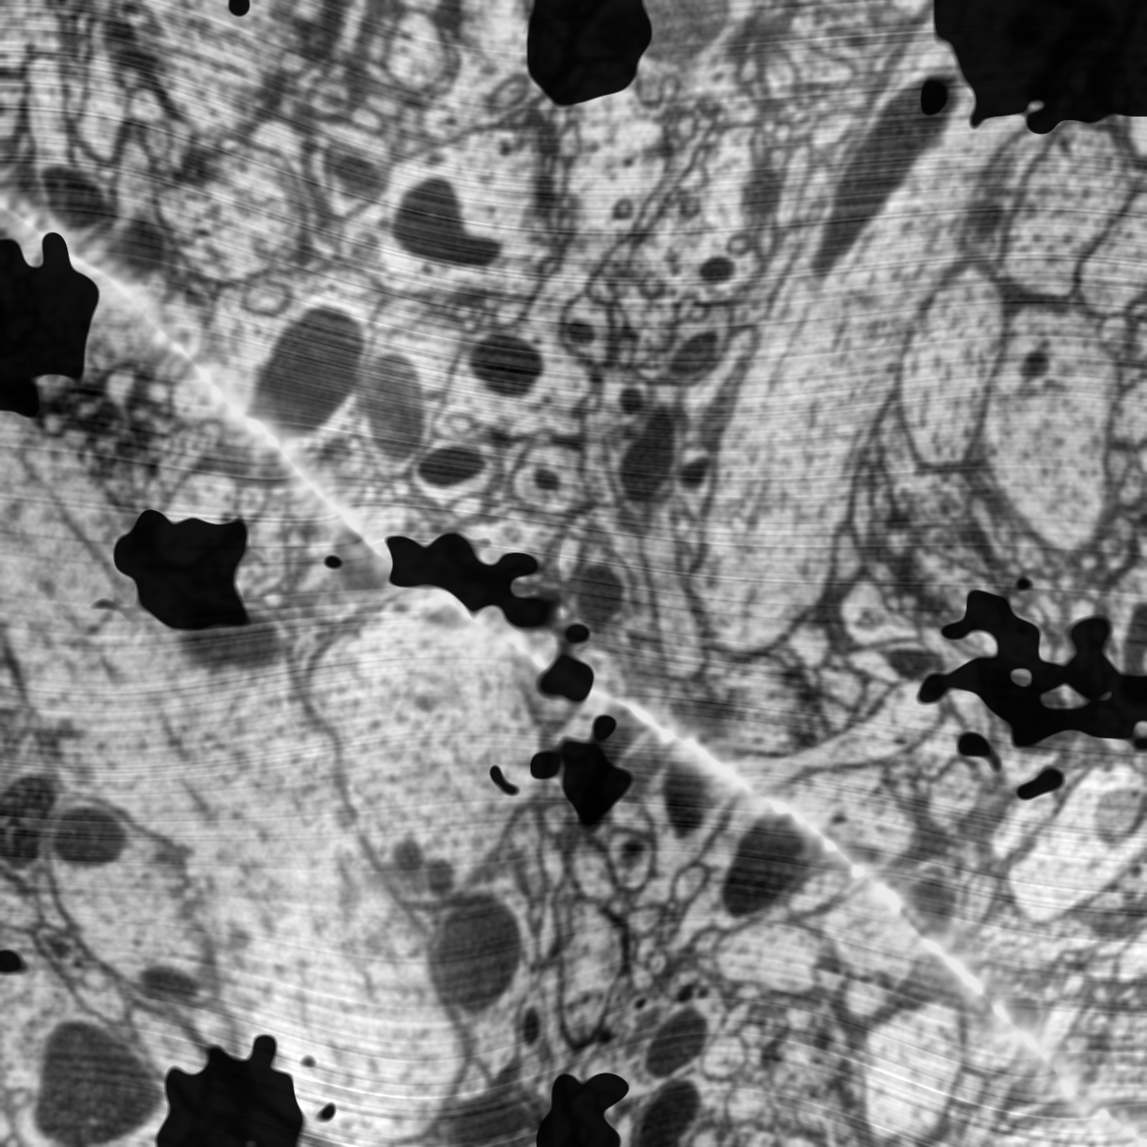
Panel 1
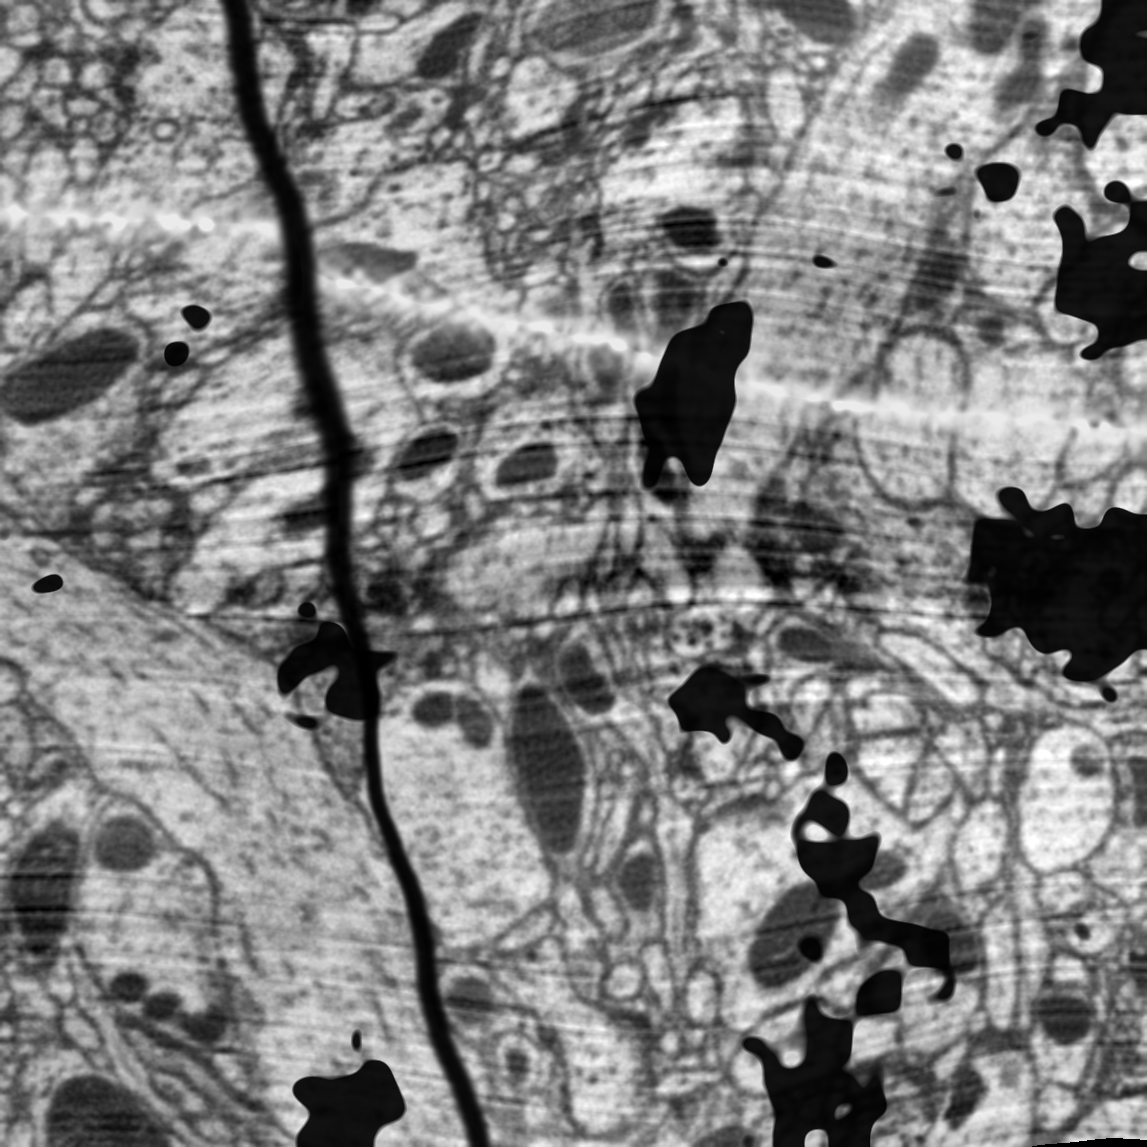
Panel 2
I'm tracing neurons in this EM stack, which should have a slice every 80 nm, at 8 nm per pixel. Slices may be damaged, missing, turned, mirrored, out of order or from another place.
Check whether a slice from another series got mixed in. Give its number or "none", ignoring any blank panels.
none

